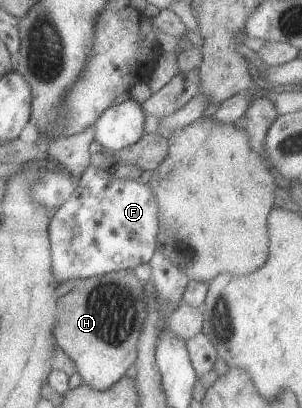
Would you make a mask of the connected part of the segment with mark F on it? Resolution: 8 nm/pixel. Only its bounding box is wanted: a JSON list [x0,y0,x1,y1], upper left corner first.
[50,164,161,285]

